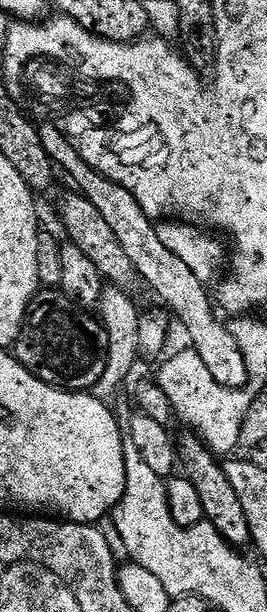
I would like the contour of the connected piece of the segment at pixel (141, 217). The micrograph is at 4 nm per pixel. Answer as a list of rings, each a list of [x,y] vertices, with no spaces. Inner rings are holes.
[[[76,152],[56,154],[56,164],[61,165],[73,176],[73,181],[81,196],[95,203],[99,215],[107,219],[111,231],[115,231],[115,239],[119,239],[119,247],[127,251],[127,259],[137,268],[138,275],[146,286],[150,285],[161,296],[160,303],[174,318],[181,320],[185,333],[189,336],[192,352],[203,359],[207,371],[211,371],[211,379],[228,389],[243,389],[249,384],[247,363],[243,359],[243,351],[239,351],[239,343],[235,343],[233,330],[228,324],[217,318],[218,310],[211,300],[211,293],[205,290],[200,276],[179,259],[179,255],[171,255],[163,243],[159,243],[157,225],[139,207],[137,200],[122,185],[116,185],[97,170],[92,169]],[[210,299],[210,302],[209,302]],[[213,307],[215,310],[213,310]]]

